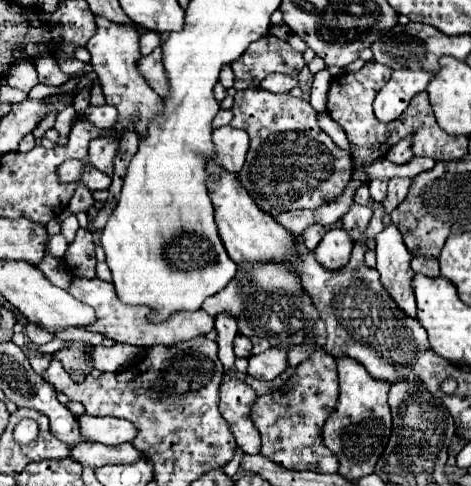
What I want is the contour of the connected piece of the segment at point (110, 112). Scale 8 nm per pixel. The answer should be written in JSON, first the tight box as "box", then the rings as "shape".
{"box":[85,104,117,130],"shape":[[[109,104],[103,106],[89,106],[85,110],[87,120],[91,120],[91,124],[95,124],[95,128],[103,128],[103,130],[111,130],[115,120],[117,120],[117,110]]]}

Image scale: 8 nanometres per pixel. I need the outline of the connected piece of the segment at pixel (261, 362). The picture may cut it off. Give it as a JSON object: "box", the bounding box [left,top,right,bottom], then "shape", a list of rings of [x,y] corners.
{"box":[247,348,287,380],"shape":[[[269,348],[259,356],[249,358],[247,374],[259,380],[273,380],[287,368],[287,352],[279,348]]]}

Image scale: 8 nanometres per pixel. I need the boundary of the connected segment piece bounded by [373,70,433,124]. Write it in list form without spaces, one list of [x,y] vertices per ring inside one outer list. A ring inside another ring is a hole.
[[[395,70],[387,86],[383,86],[375,98],[375,116],[385,124],[395,120],[407,108],[411,98],[427,88],[431,78],[433,74],[423,70]]]

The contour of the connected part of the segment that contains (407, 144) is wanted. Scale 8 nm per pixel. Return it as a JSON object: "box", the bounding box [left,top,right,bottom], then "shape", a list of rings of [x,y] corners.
{"box":[385,138,413,164],"shape":[[[405,138],[405,140],[401,140],[399,144],[395,144],[395,146],[387,152],[385,158],[387,158],[389,162],[393,162],[393,164],[405,164],[405,162],[409,162],[409,160],[413,158],[411,138]]]}

